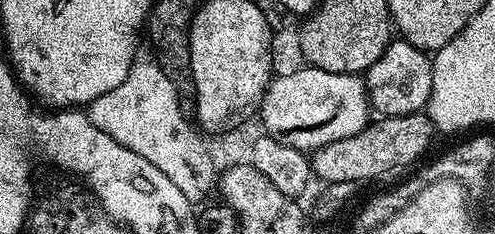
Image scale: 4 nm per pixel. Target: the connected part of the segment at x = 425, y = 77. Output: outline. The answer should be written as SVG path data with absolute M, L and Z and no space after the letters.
M395 38L384 49L380 61L376 61L376 65L364 72L371 108L382 117L425 112L432 93L433 68L431 56L427 52L416 49L416 45L412 45L407 39Z

